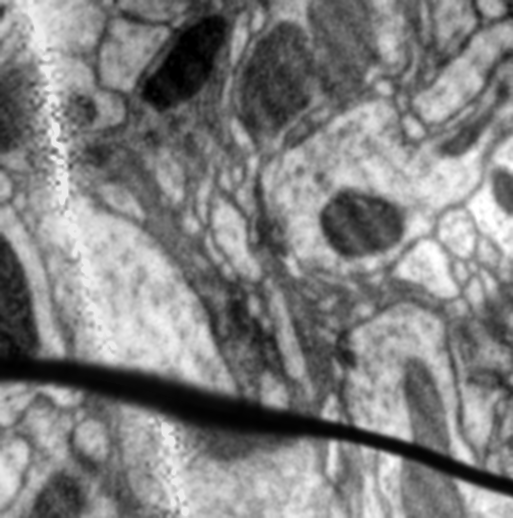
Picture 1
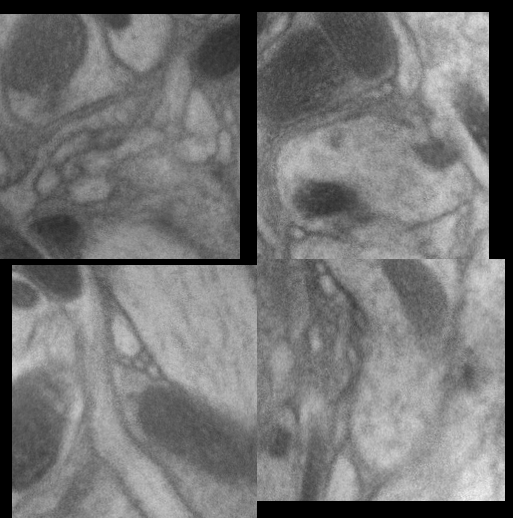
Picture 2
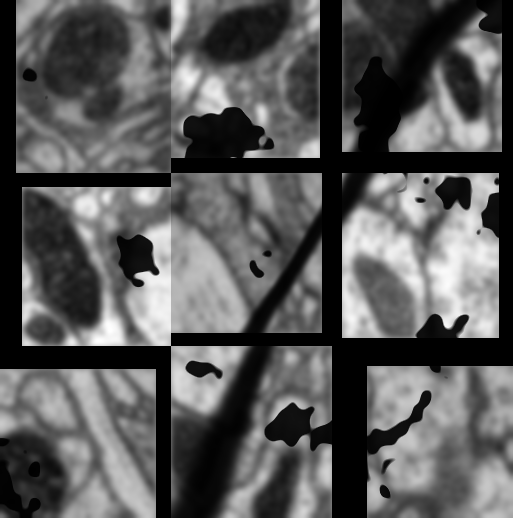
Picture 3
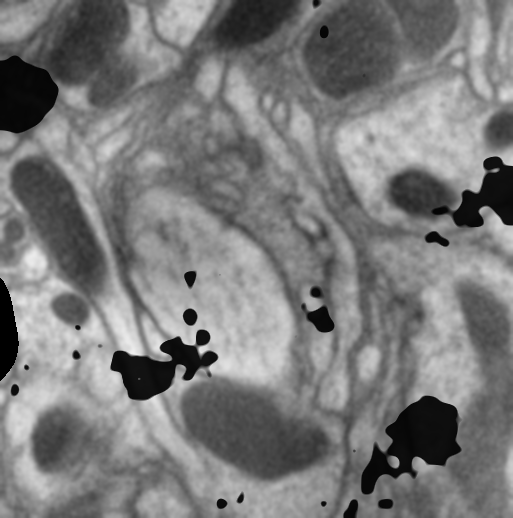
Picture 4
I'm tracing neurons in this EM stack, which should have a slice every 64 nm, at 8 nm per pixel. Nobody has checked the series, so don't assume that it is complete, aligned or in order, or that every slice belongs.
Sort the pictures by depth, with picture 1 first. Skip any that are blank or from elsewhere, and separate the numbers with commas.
1, 4, 3, 2

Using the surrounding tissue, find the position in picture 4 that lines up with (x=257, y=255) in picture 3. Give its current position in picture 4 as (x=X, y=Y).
(x=305, y=247)

